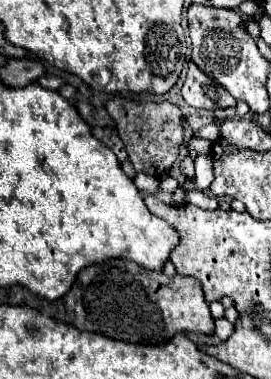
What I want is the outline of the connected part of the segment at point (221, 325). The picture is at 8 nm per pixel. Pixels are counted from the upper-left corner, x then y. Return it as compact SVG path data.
M226 318L216 320L216 330L214 330L214 336L218 336L220 340L228 340L232 332L234 332L234 324L232 324L232 322L228 322Z

